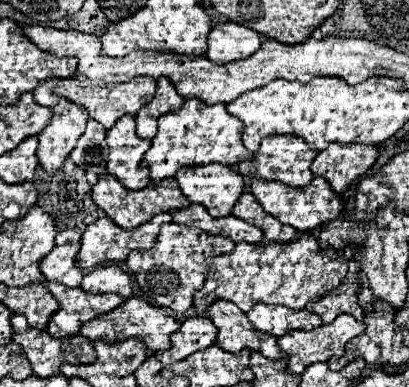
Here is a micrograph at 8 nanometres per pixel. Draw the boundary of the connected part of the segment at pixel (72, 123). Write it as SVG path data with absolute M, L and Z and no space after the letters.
M47 80L43 84L39 84L39 88L33 92L33 98L39 106L47 106L51 108L53 112L53 118L51 118L51 124L39 134L39 148L37 148L37 160L39 160L39 166L49 172L49 174L57 174L61 172L63 164L65 164L65 158L71 154L71 150L77 146L77 140L81 138L81 134L85 132L85 124L89 120L87 112L83 112L77 104L71 104L69 100L63 100L61 96L55 96L51 92L51 88L57 84L59 80Z

